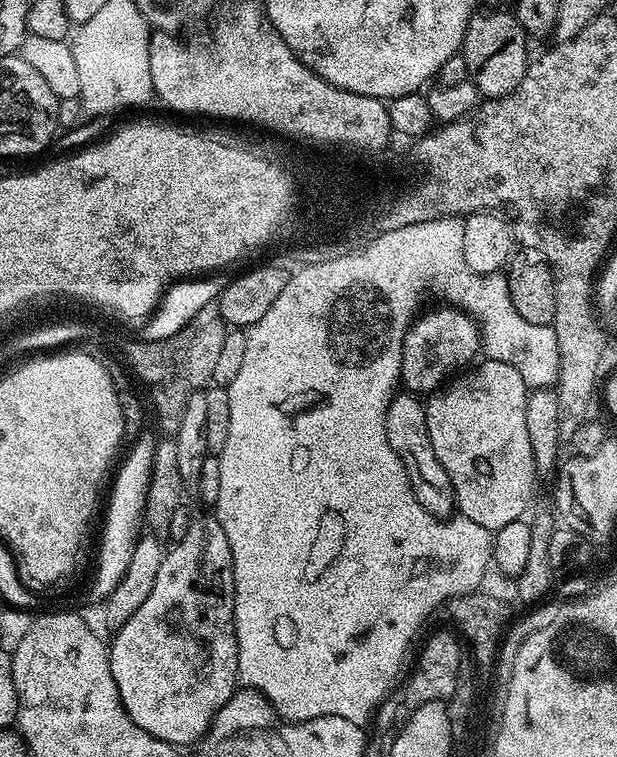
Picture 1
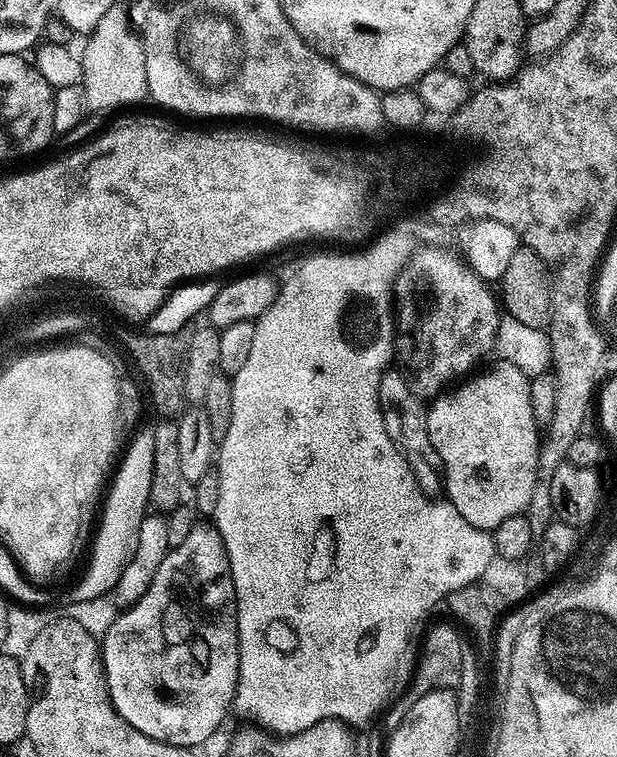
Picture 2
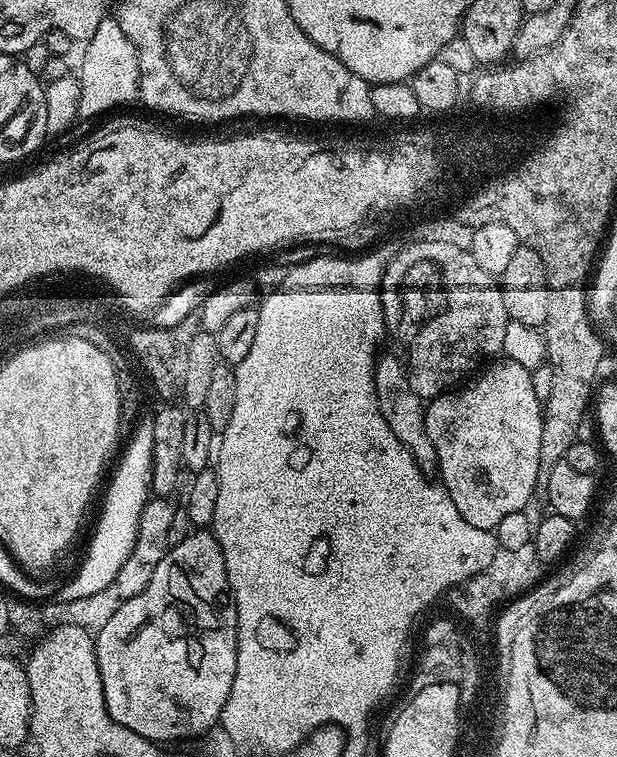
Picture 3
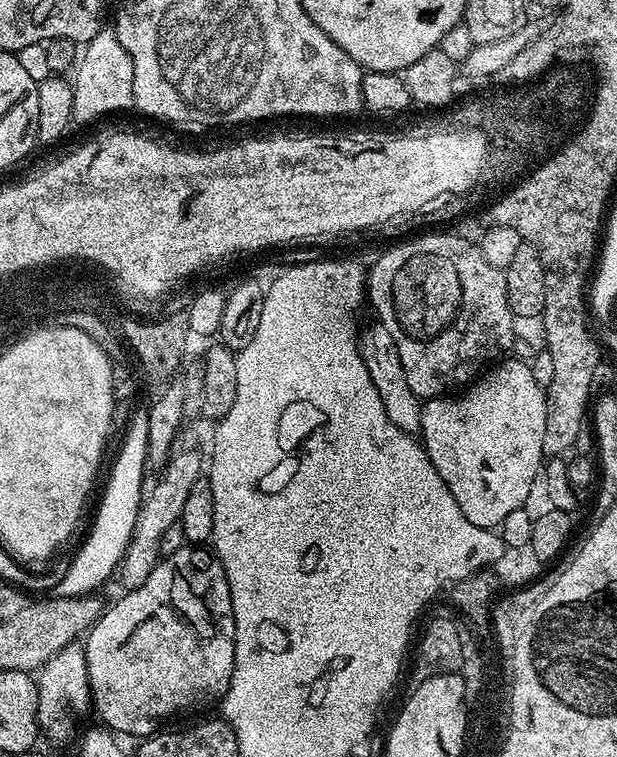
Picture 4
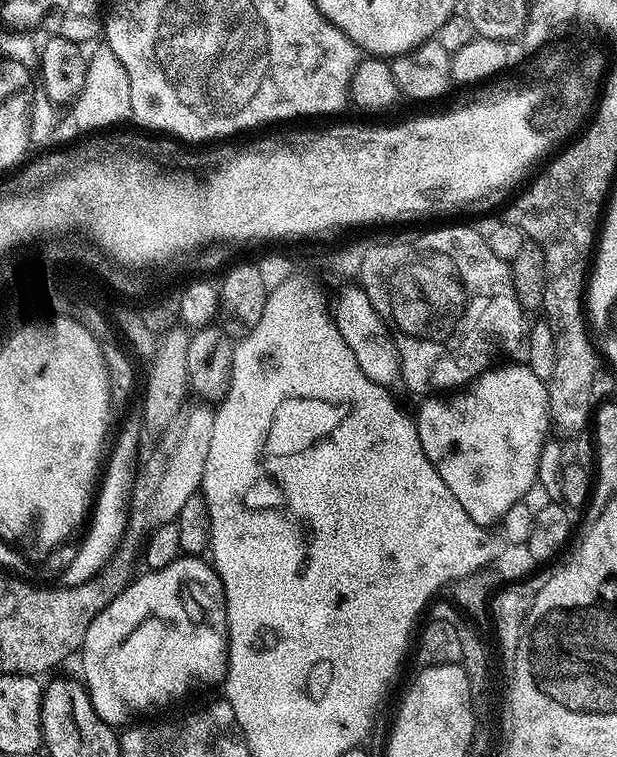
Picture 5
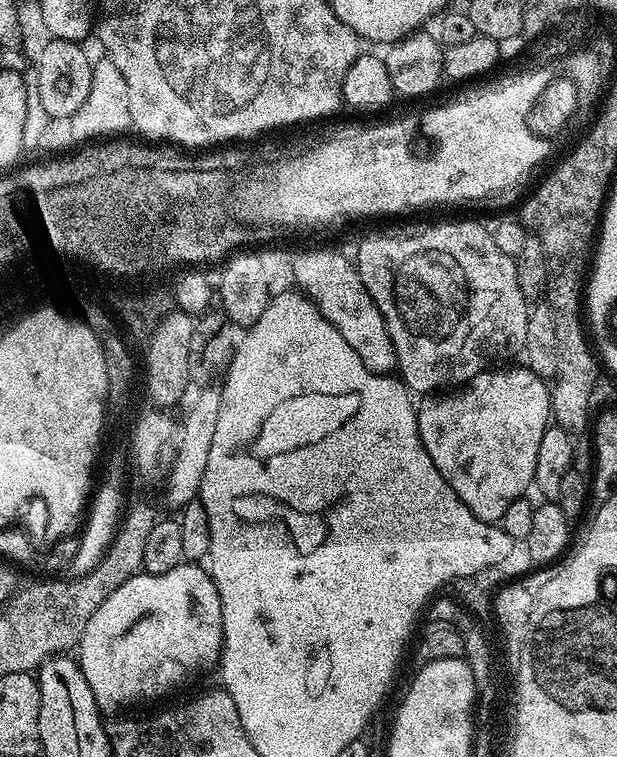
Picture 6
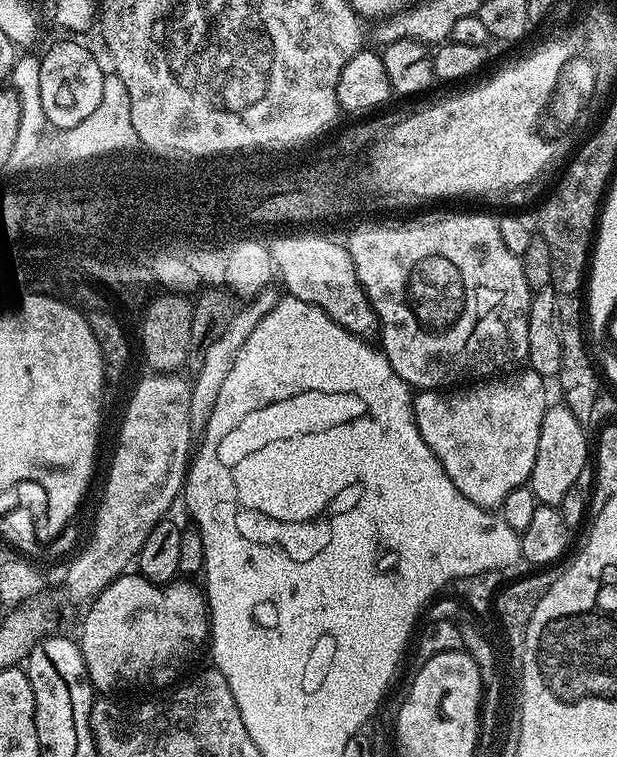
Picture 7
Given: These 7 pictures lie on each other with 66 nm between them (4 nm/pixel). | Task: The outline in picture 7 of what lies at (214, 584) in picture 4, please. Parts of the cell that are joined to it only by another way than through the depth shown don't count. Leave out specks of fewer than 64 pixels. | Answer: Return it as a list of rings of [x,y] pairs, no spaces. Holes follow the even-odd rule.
[[[125,574],[108,584],[87,605],[84,629],[78,635],[80,653],[84,655],[84,665],[93,689],[108,694],[115,684],[140,684],[151,678],[155,672],[164,672],[175,664],[192,656],[200,647],[205,647],[210,636],[208,602],[205,593],[192,584],[173,582],[166,585],[152,584],[139,574]]]

